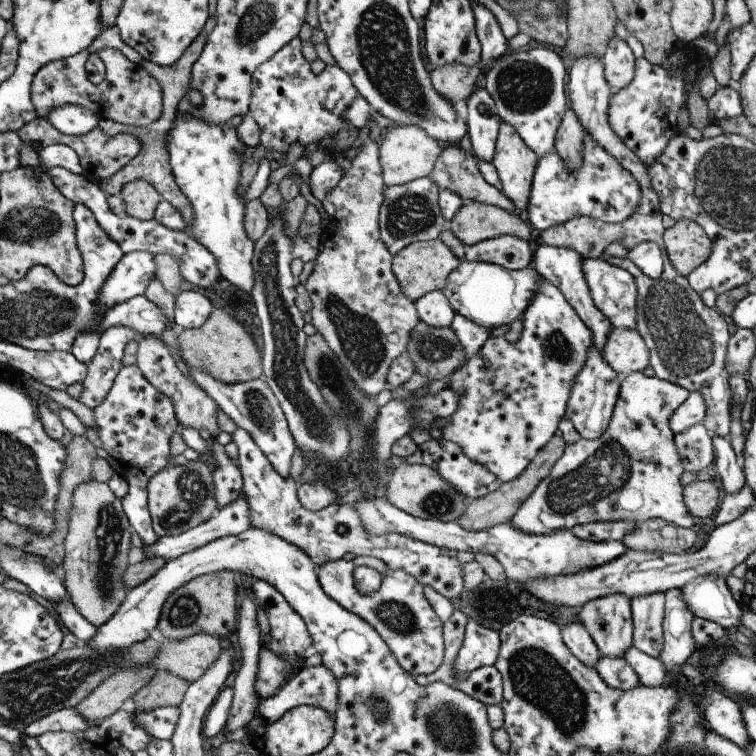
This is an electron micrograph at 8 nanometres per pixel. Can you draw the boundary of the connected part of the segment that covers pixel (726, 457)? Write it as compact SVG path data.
M714 436L713 443L715 448L715 472L720 475L725 492L736 494L746 484L744 471L738 466L737 454L728 438Z

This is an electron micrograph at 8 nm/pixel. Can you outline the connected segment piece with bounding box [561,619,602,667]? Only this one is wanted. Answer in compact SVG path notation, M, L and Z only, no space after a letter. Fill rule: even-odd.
M572 619L566 623L561 627L561 635L570 652L586 666L593 667L598 657L602 655L590 633L580 621Z

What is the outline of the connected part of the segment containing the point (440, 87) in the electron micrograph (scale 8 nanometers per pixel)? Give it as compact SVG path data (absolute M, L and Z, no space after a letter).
M450 63L430 70L431 81L436 92L453 105L463 105L474 92L481 68Z

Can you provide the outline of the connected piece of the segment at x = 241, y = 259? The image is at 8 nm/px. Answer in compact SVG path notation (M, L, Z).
M177 118L167 136L169 142L169 163L176 184L188 197L193 208L193 225L189 233L214 256L222 278L240 290L251 294L255 285L255 274L252 266L254 243L248 238L244 228L245 204L239 197L240 169L243 165L245 144L240 142L237 132L228 124L211 125L198 118Z

